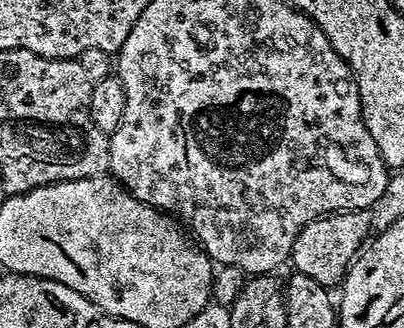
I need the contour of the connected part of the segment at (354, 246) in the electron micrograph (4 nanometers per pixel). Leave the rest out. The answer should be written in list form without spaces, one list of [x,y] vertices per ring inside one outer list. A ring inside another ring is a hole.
[[[368,209],[322,215],[319,219],[310,221],[310,225],[306,225],[302,233],[298,233],[290,256],[291,266],[296,266],[293,267],[295,274],[310,277],[318,281],[318,285],[329,289],[339,288],[348,275],[349,267],[352,266],[373,231],[372,213]]]

